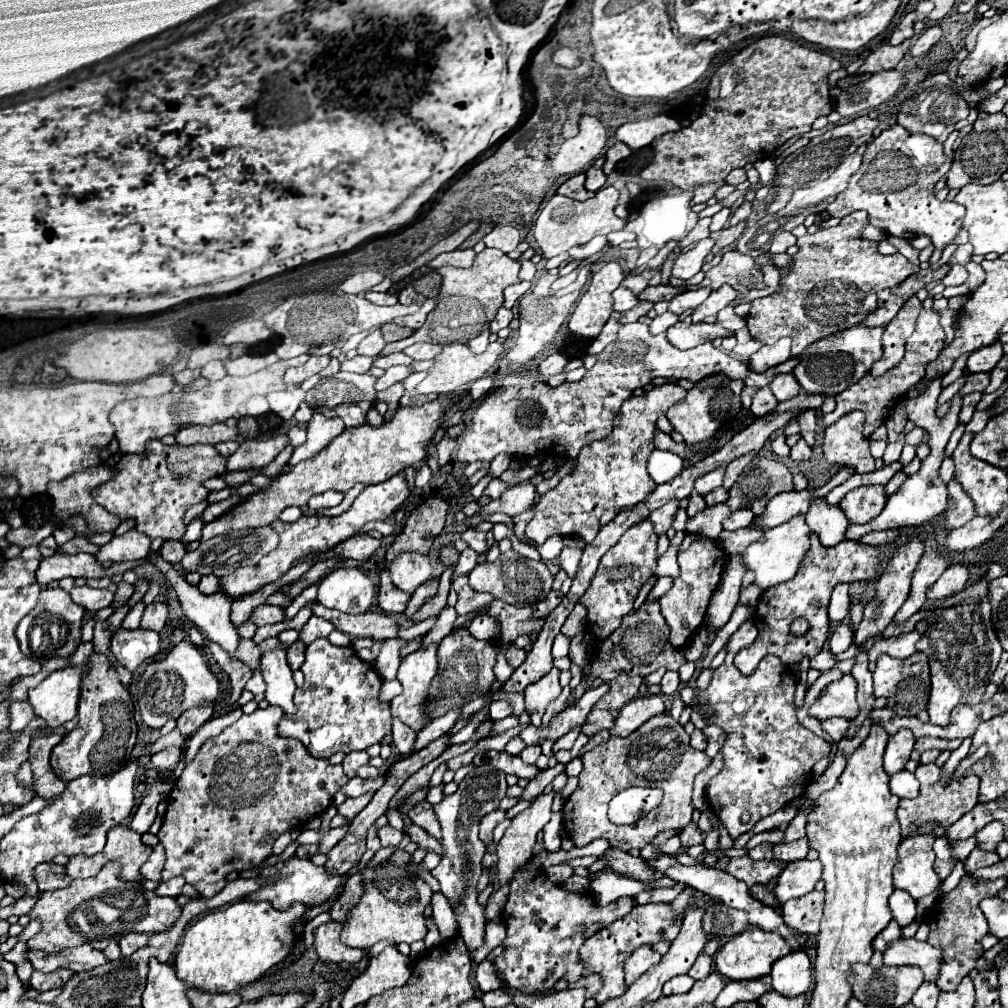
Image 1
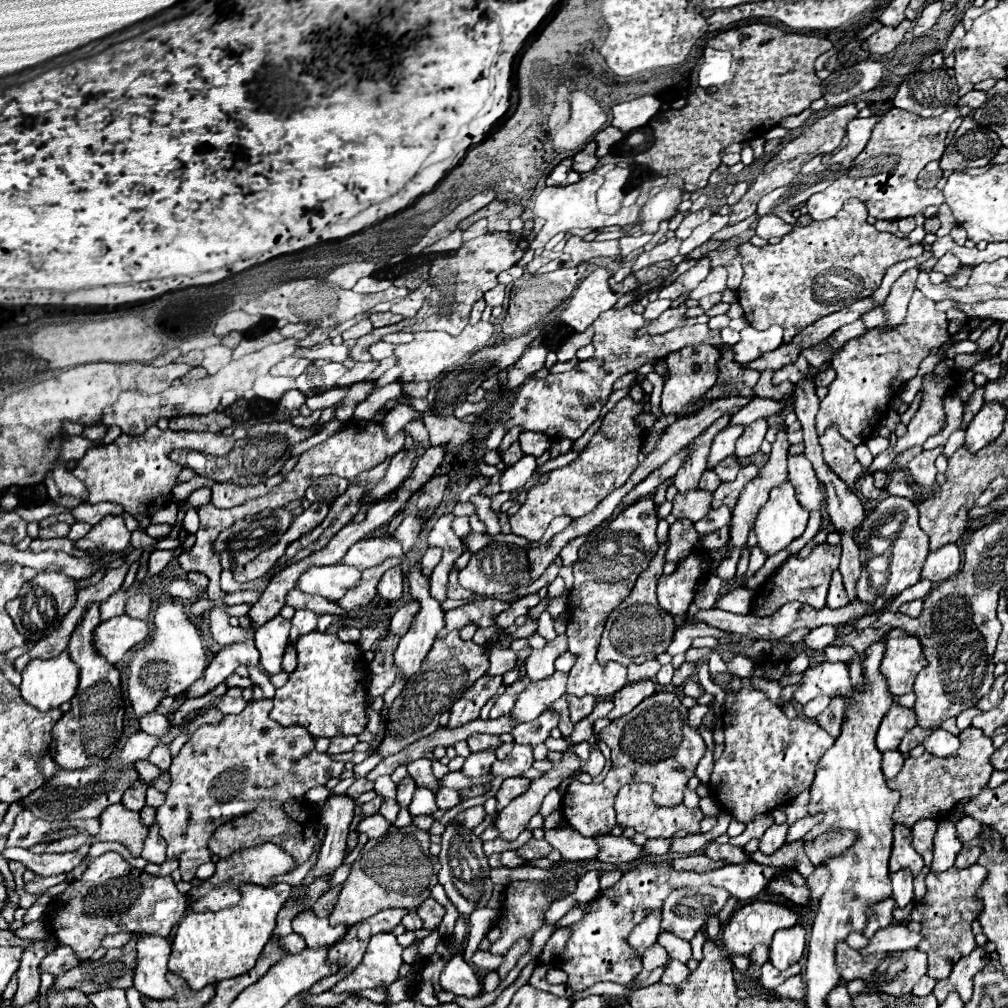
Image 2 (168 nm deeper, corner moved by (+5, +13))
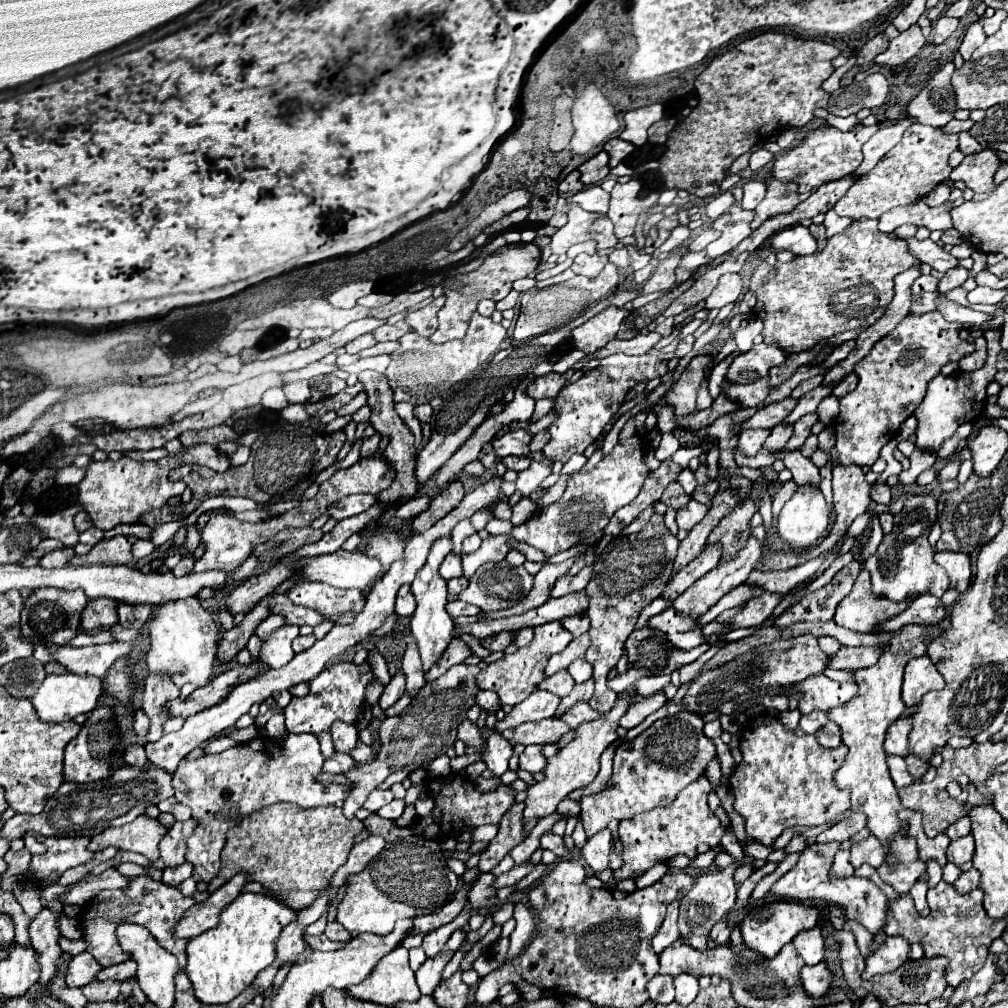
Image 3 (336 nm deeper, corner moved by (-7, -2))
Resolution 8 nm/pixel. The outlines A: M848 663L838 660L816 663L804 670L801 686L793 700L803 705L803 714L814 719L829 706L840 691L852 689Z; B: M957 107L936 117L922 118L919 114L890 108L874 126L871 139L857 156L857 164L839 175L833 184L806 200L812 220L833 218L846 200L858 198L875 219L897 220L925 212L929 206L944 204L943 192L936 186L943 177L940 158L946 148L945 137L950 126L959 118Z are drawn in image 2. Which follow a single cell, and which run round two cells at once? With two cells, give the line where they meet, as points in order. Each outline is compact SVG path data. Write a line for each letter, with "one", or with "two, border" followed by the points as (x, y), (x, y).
A: two, border (832, 698), (829, 695), (821, 694), (813, 697), (803, 705)
B: two, border (939, 161), (931, 161), (917, 175), (915, 180), (920, 187), (935, 187)

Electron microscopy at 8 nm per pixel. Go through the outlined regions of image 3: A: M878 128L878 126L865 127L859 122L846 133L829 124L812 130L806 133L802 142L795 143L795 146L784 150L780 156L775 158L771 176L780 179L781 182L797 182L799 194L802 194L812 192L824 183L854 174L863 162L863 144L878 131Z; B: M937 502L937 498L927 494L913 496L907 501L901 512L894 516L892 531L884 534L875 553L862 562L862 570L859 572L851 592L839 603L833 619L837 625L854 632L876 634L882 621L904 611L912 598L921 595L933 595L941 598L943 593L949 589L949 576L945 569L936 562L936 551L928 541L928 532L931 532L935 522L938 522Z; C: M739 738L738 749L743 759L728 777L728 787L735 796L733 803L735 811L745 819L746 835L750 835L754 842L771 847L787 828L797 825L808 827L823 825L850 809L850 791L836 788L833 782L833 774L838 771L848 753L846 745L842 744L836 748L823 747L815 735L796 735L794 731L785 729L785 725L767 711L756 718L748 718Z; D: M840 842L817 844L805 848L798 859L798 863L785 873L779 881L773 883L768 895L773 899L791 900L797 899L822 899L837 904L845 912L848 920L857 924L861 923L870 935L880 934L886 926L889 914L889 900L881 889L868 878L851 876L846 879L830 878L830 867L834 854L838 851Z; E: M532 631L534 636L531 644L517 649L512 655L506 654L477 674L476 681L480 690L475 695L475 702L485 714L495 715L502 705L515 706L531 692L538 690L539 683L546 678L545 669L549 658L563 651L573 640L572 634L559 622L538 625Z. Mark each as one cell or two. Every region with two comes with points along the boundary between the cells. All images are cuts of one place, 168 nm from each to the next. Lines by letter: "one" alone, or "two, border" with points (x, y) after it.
A: one
B: two, border (862, 568), (868, 572), (870, 588), (875, 594), (885, 596), (894, 602), (909, 600)
C: one
D: one
E: two, border (480, 690), (492, 690), (502, 704)

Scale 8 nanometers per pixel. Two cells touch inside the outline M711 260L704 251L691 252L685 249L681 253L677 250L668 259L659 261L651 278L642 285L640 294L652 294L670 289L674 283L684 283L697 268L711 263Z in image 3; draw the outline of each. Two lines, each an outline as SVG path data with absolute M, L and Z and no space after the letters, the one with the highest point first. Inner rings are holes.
M685 249L682 253L679 265L675 270L676 283L684 283L684 281L690 279L691 274L693 274L697 268L701 267L701 265L711 263L711 260L712 258L707 257L704 251L691 252Z
M677 250L668 259L660 260L651 278L642 285L640 294L652 294L664 289L670 289L676 283L675 270L681 257L681 251Z

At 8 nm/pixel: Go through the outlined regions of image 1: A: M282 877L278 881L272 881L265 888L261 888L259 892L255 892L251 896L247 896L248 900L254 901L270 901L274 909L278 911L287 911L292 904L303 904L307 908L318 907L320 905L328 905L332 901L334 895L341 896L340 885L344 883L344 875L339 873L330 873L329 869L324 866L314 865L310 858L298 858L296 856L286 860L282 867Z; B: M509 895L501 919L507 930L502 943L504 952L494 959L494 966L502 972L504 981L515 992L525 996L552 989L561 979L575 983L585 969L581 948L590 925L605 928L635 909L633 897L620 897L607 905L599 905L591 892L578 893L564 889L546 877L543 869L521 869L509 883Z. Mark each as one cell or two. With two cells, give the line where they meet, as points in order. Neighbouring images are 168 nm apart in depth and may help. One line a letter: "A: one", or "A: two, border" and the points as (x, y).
A: one
B: one

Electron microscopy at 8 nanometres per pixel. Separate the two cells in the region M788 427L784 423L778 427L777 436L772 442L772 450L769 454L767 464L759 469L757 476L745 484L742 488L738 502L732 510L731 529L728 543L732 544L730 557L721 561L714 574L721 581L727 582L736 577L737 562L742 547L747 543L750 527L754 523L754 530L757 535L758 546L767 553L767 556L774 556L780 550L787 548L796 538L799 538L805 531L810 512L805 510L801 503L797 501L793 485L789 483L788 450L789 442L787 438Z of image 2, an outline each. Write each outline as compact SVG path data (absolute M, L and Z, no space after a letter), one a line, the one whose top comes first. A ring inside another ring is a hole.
M784 423L779 425L777 436L774 442L772 442L772 450L769 454L767 464L764 464L765 466L759 469L759 473L757 473L757 476L755 476L753 480L745 484L744 488L742 488L740 492L738 502L734 510L732 510L730 537L728 541L728 543L732 544L732 551L730 553L730 557L721 561L721 565L719 565L717 570L714 572L714 574L717 575L721 581L727 582L736 577L735 570L738 564L737 562L739 562L740 551L747 543L750 527L758 516L759 509L761 509L761 506L763 506L769 498L771 489L788 480L788 450L790 445L787 438L787 430L788 427Z
M789 480L775 486L754 521L758 546L768 557L787 548L804 533L809 514L797 501Z

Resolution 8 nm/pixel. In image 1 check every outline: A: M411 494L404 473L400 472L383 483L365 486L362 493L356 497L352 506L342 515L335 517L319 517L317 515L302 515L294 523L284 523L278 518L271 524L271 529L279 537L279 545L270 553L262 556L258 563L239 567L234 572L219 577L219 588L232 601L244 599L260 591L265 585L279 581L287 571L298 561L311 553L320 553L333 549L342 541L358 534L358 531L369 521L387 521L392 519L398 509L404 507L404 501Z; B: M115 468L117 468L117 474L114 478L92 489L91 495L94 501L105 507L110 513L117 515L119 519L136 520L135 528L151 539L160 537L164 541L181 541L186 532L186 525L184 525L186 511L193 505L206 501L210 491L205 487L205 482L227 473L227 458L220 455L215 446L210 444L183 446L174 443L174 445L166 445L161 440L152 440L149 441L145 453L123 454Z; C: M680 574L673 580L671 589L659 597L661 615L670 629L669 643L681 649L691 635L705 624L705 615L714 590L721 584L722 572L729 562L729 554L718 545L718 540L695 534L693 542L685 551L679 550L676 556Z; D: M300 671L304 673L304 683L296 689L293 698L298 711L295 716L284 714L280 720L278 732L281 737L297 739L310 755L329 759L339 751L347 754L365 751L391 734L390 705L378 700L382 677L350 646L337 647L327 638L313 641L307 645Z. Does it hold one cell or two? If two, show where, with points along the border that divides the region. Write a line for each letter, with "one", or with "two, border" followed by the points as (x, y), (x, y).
A: one
B: one
C: one
D: one

